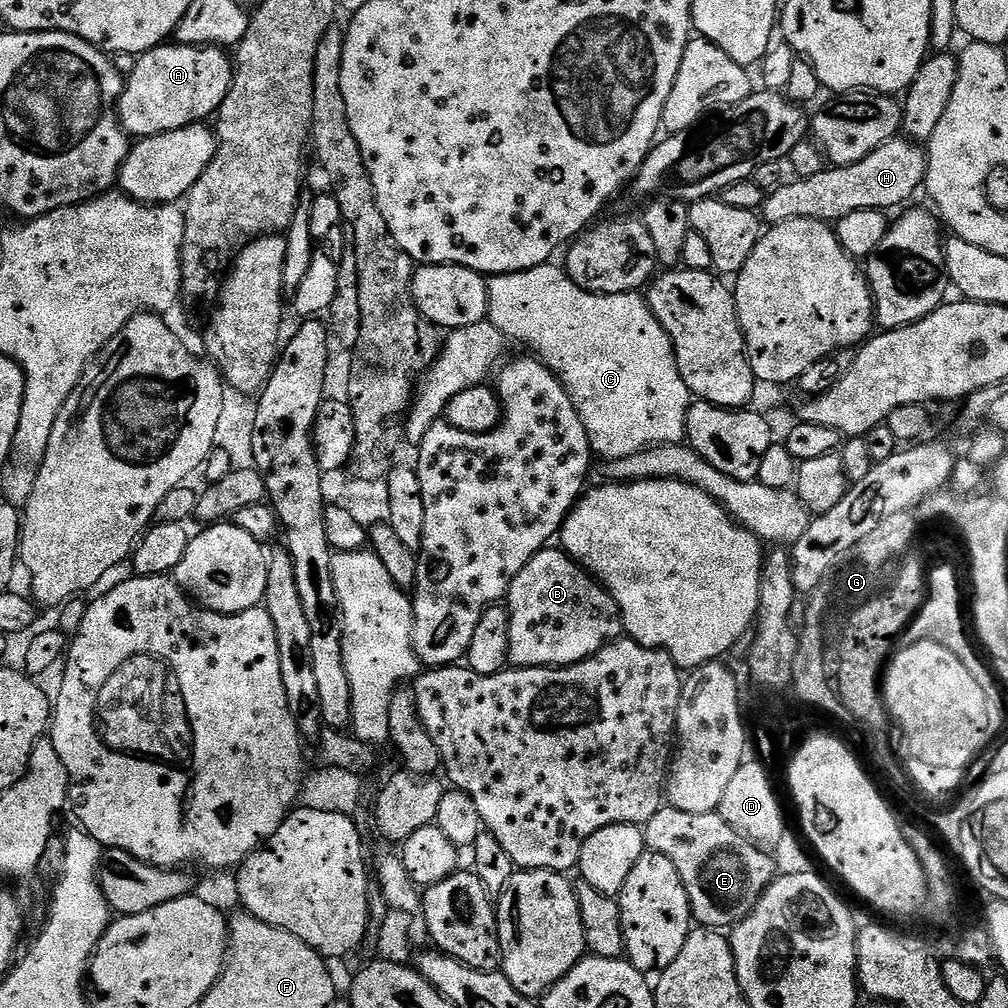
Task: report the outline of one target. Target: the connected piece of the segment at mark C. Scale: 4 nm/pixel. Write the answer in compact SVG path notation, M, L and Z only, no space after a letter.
M549 262L539 264L537 268L531 268L530 270L491 277L488 280L488 314L486 320L487 323L493 324L509 341L517 340L518 343L525 344L528 347L525 349L543 360L547 368L560 379L570 402L574 402L574 410L578 410L578 418L582 418L582 426L586 426L586 434L592 444L593 453L599 459L601 456L601 461L607 462L618 458L626 458L630 454L638 454L644 448L651 448L654 444L678 444L685 439L690 393L686 382L682 382L682 374L678 370L672 340L658 322L658 318L654 318L654 314L648 308L647 299L639 291L610 294L609 296L601 292L587 292L579 288L568 277L567 271L559 263Z

